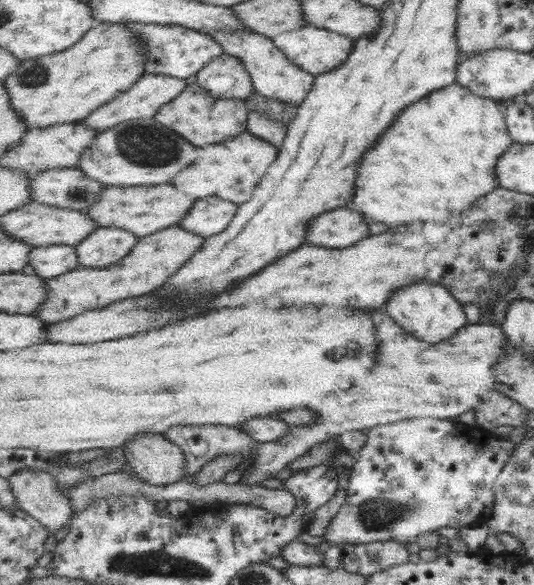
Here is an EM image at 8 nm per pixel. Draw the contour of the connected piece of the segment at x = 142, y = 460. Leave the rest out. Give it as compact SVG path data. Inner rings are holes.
M164 434L134 436L123 445L130 471L150 484L174 484L186 479L187 456Z

